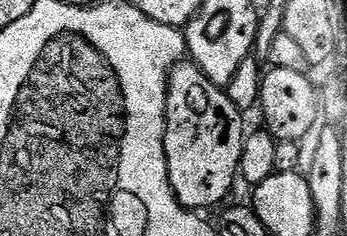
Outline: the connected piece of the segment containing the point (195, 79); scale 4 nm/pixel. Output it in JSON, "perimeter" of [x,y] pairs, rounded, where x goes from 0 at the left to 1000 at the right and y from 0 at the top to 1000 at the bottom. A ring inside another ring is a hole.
{"perimeter":[[[522,263],[507,275],[484,314],[484,411],[478,415],[478,555],[473,559],[473,614],[478,619],[478,686],[484,691],[484,750],[490,754],[490,788],[507,814],[507,852],[527,881],[545,890],[588,890],[576,881],[611,881],[620,864],[643,869],[657,826],[669,814],[669,792],[686,780],[686,733],[692,720],[692,674],[697,669],[697,636],[703,631],[703,581],[709,572],[709,538],[703,542],[706,496],[689,458],[674,449],[674,432],[663,432],[654,386],[628,364],[617,364],[617,347],[605,347],[605,331],[594,331],[594,314],[582,314],[582,297],[550,263]]]}

